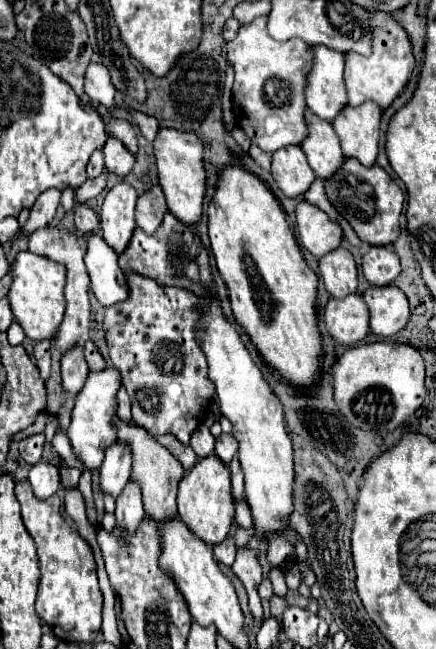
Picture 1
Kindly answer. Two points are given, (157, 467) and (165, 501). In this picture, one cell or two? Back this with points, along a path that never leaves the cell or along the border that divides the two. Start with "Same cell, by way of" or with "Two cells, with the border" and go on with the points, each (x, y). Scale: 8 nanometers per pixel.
Same cell, by way of (161, 503)

